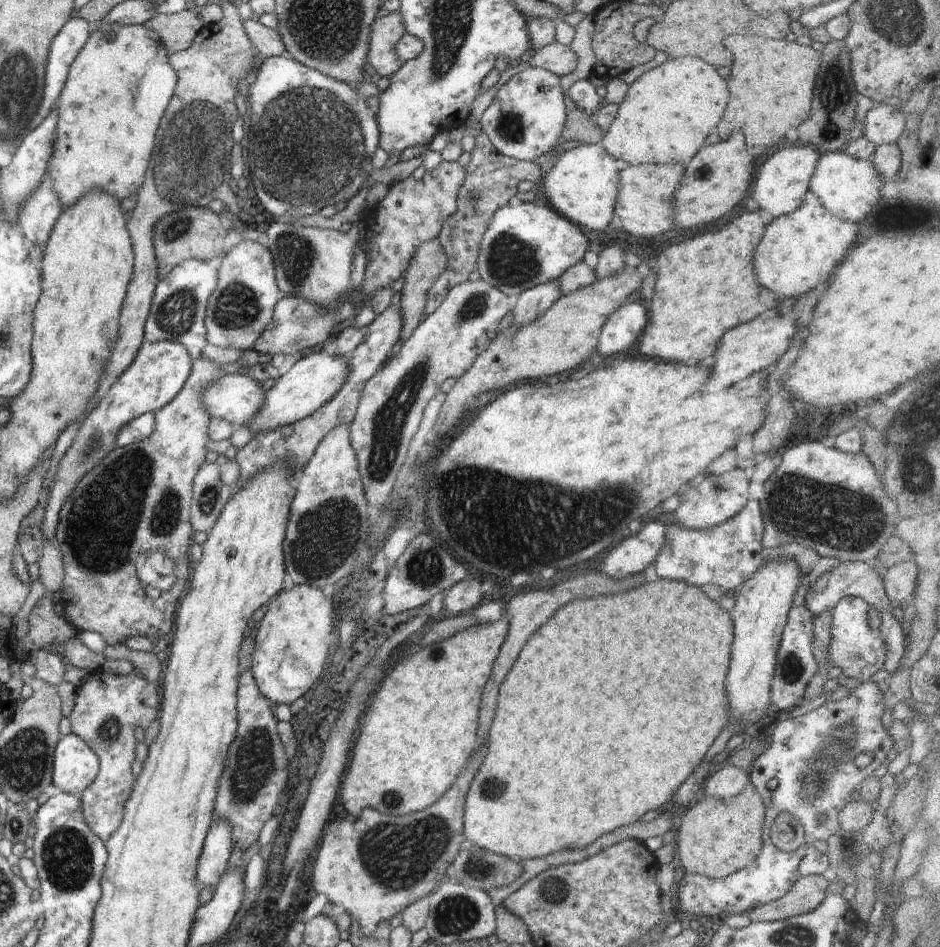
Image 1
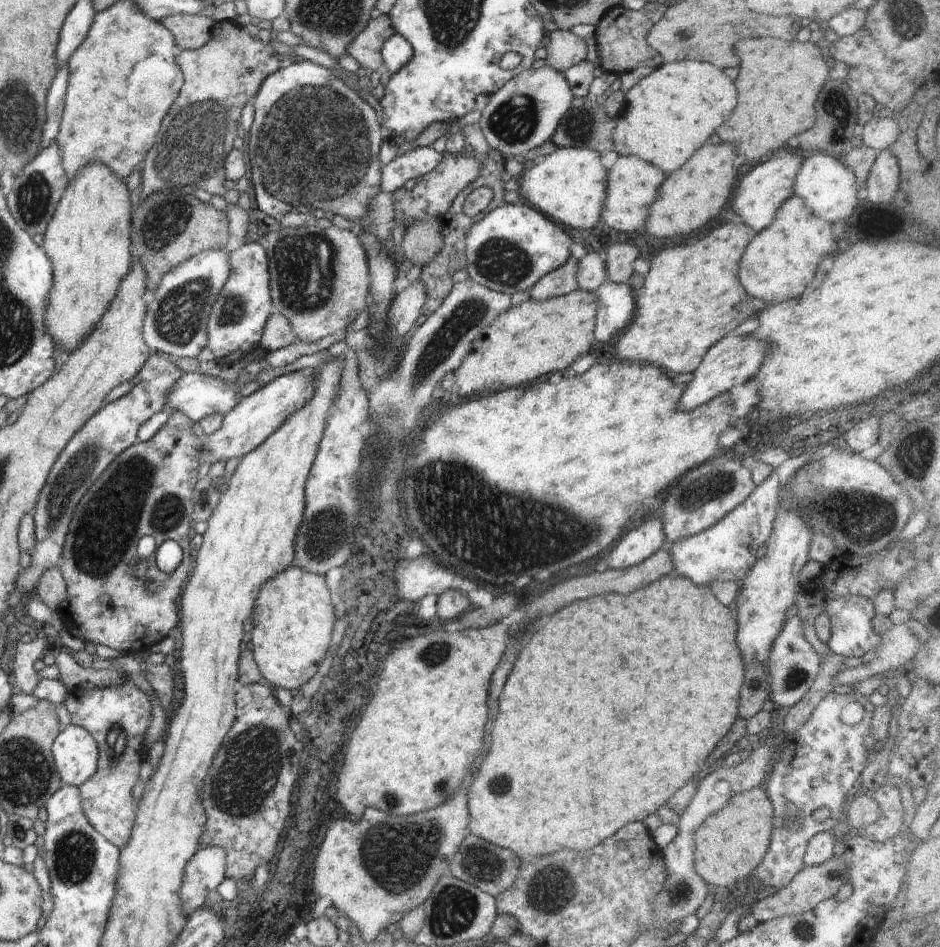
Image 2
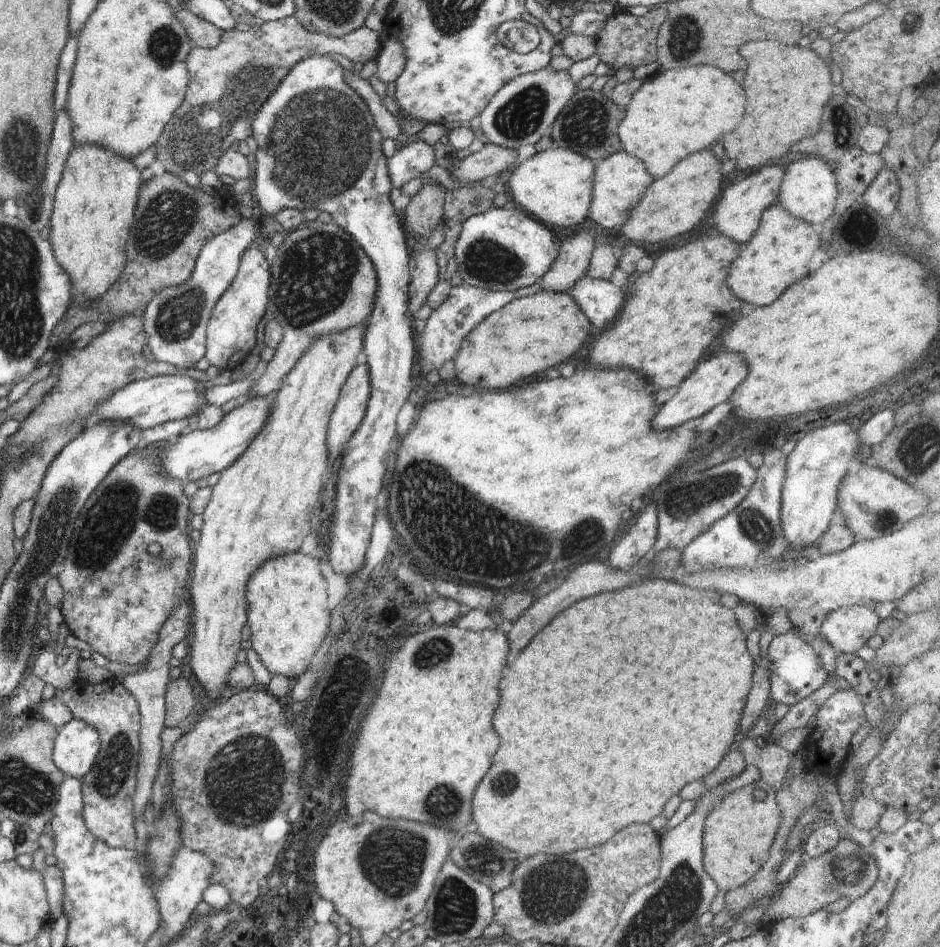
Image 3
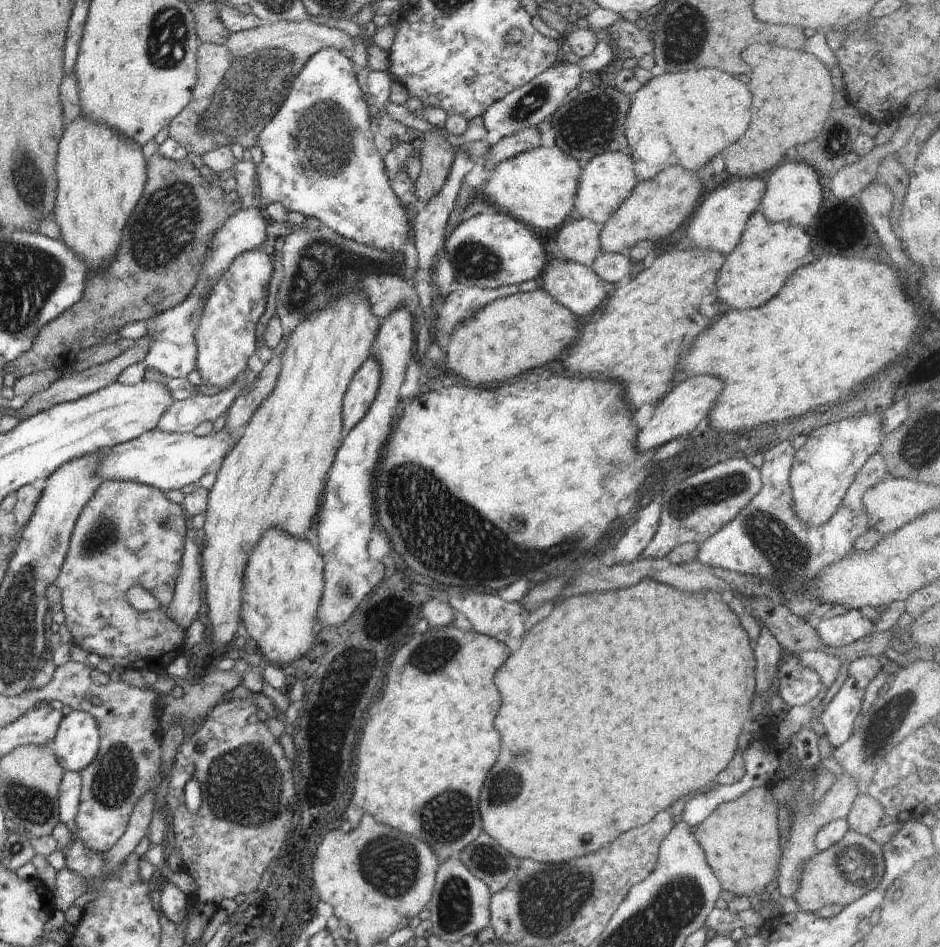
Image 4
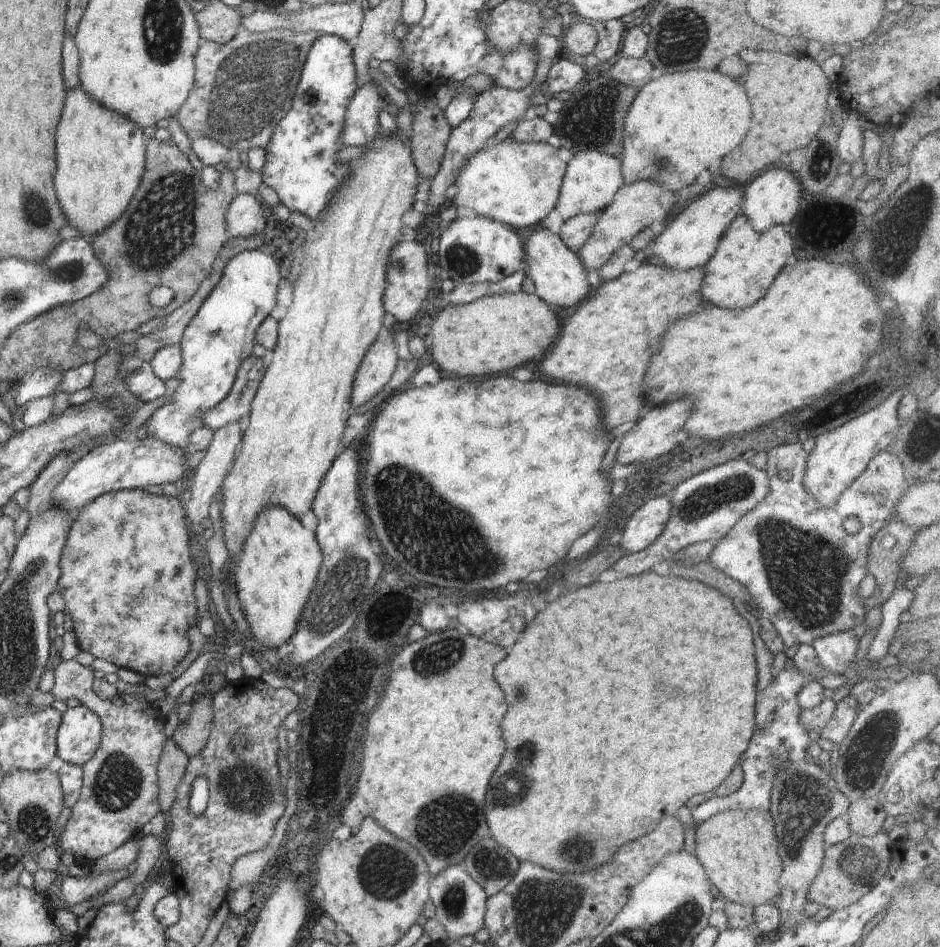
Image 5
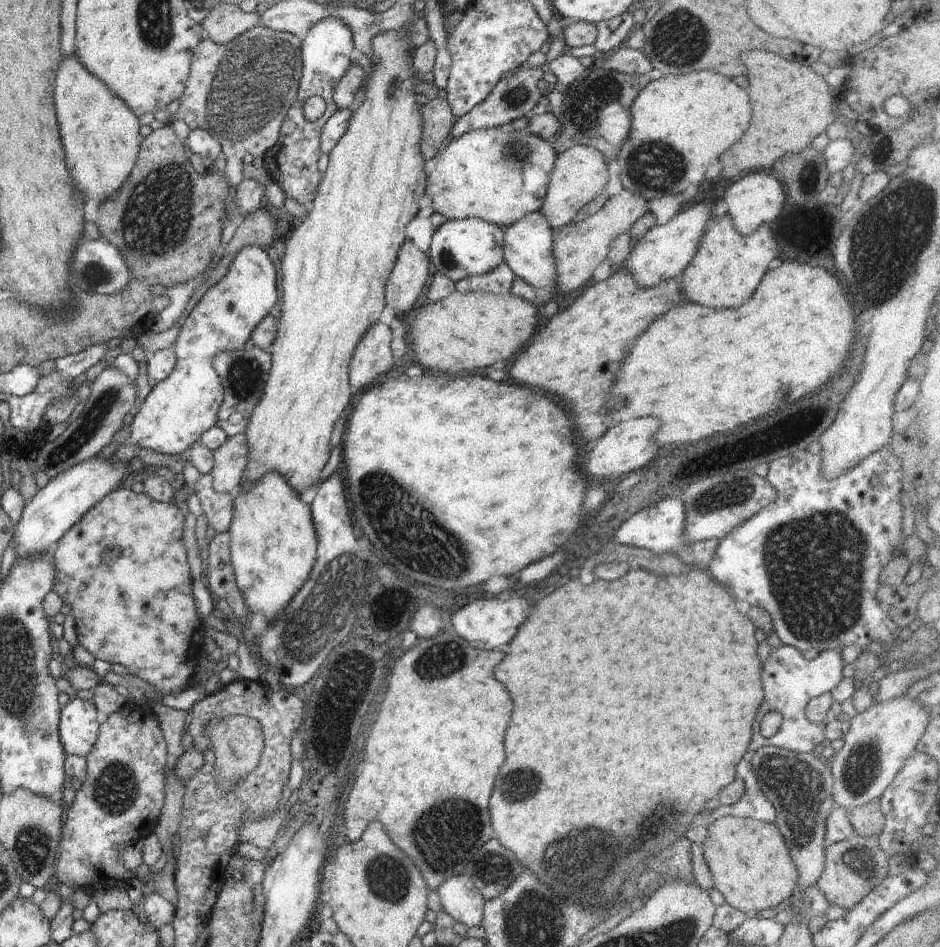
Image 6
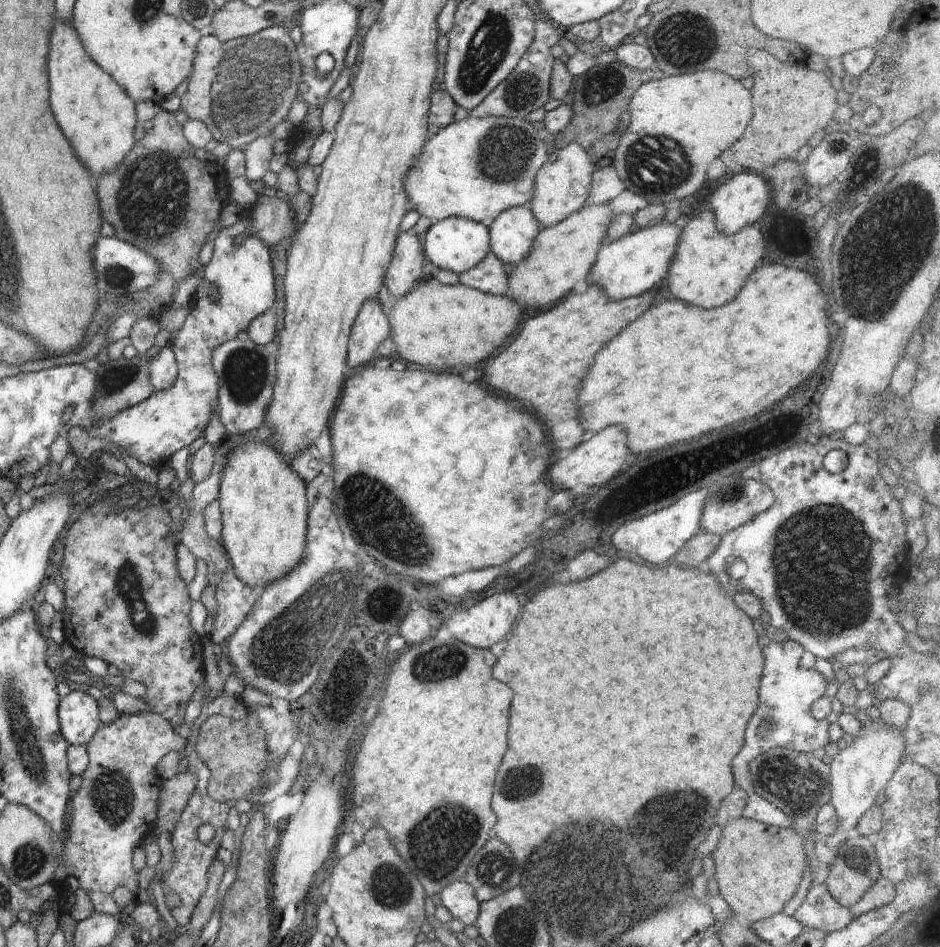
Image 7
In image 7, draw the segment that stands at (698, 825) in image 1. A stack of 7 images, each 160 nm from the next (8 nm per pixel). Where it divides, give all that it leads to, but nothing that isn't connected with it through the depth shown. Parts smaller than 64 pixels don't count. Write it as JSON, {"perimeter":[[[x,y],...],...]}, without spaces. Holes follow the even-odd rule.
{"perimeter":[[[742,817],[724,825],[721,828],[721,836],[719,845],[711,854],[715,862],[715,879],[720,896],[747,924],[780,913],[784,905],[798,890],[799,881],[807,865],[803,838],[794,829],[763,825],[757,820],[746,820]]]}

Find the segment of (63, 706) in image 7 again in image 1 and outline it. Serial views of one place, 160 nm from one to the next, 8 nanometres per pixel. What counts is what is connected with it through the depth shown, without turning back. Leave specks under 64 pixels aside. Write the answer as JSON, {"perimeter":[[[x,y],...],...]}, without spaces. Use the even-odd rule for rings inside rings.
{"perimeter":[[[72,733],[61,737],[53,752],[51,781],[55,789],[80,797],[98,771],[99,758],[87,742]]]}

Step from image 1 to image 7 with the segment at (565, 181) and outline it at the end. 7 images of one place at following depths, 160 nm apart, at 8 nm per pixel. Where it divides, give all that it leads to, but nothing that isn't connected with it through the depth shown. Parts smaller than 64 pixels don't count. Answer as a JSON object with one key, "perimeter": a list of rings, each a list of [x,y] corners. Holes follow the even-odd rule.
{"perimeter":[[[468,117],[453,122],[433,137],[428,136],[421,155],[405,178],[404,190],[410,199],[410,209],[434,222],[450,217],[464,217],[489,228],[501,212],[512,207],[526,207],[532,200],[536,173],[546,162],[549,153],[538,130],[527,119]]]}

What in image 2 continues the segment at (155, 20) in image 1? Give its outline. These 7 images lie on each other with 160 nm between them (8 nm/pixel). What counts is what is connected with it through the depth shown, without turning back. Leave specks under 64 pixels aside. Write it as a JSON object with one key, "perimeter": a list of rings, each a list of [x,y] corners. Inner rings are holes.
{"perimeter":[[[175,14],[164,17],[160,22],[174,35],[176,44],[182,50],[199,49],[200,46],[204,46],[211,39],[212,29],[216,23],[206,14]]]}

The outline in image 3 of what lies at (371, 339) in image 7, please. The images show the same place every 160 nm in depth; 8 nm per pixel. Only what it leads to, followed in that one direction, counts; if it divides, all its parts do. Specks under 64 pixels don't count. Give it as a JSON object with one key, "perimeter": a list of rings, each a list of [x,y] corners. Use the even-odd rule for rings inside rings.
{"perimeter":[[[357,364],[342,385],[337,403],[330,415],[327,447],[331,467],[338,457],[342,457],[345,444],[360,426],[371,390],[369,368],[367,365]]]}

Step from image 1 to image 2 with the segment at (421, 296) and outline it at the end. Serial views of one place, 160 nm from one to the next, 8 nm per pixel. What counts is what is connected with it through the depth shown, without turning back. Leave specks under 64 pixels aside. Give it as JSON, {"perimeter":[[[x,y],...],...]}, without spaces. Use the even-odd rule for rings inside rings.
{"perimeter":[[[432,217],[426,220],[416,220],[406,227],[402,241],[405,259],[410,260],[414,266],[428,266],[428,262],[431,263],[437,257],[443,246],[442,228],[444,228],[444,225],[440,218],[434,219]]]}

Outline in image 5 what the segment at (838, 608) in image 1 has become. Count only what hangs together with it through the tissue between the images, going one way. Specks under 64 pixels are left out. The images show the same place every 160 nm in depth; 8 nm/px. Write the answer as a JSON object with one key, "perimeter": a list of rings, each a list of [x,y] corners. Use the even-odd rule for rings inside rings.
{"perimeter":[[[853,629],[827,634],[814,641],[818,663],[814,670],[830,671],[842,675],[846,668],[854,661],[859,640]]]}

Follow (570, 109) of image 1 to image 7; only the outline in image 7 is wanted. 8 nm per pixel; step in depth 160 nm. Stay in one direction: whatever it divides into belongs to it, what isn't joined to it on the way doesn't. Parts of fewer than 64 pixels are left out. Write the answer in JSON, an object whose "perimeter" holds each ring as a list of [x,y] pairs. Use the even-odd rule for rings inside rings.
{"perimeter":[[[613,61],[594,65],[583,75],[577,77],[572,84],[573,115],[568,128],[554,134],[554,149],[568,146],[568,142],[580,142],[595,164],[596,168],[612,166],[615,150],[620,142],[621,134],[630,122],[629,102],[634,91],[645,82],[664,78],[660,71],[630,68],[621,62]]]}

